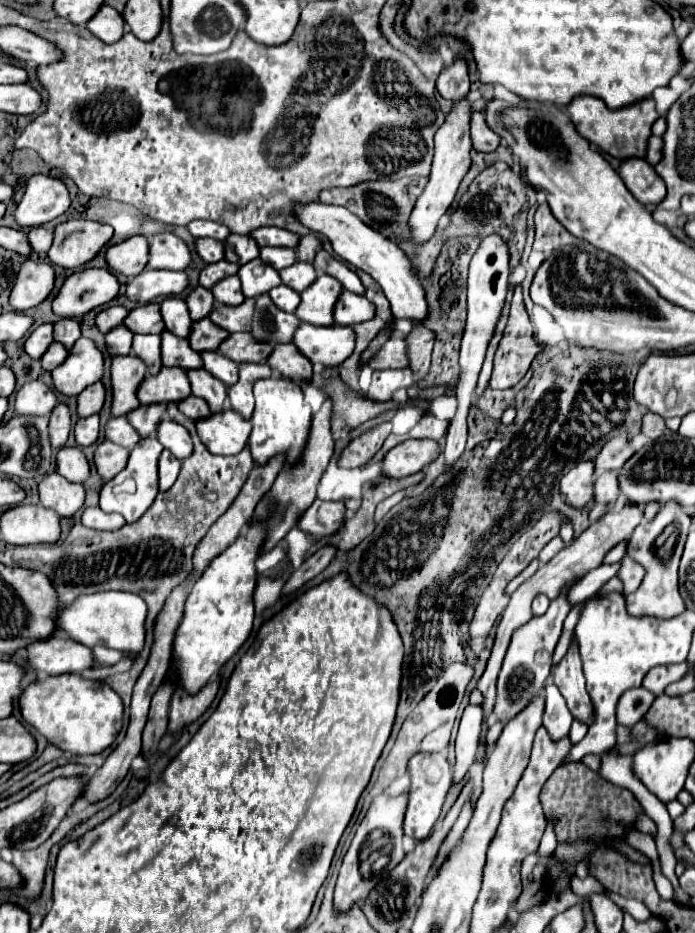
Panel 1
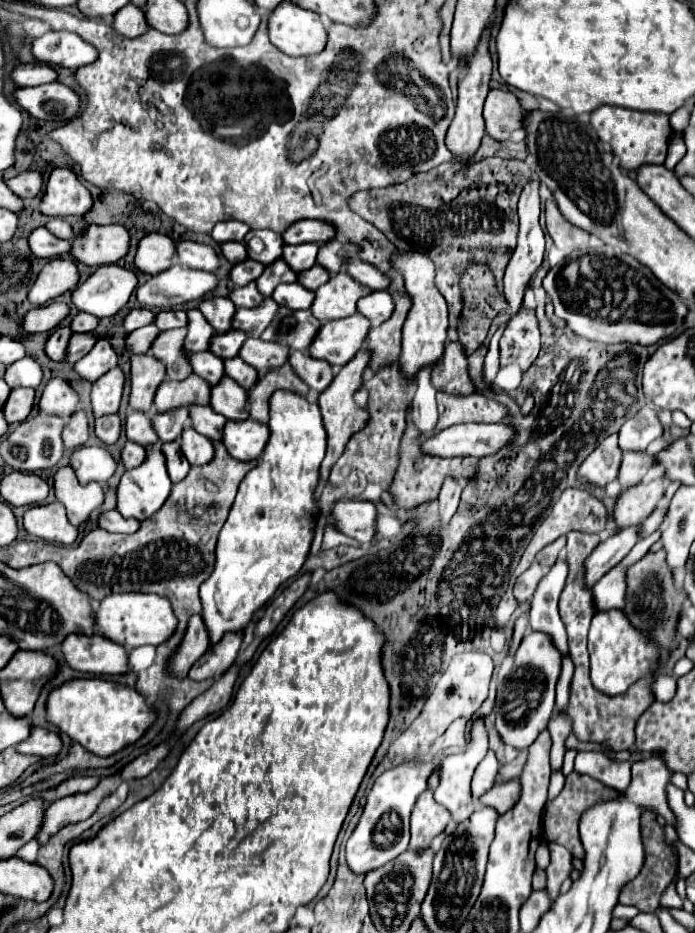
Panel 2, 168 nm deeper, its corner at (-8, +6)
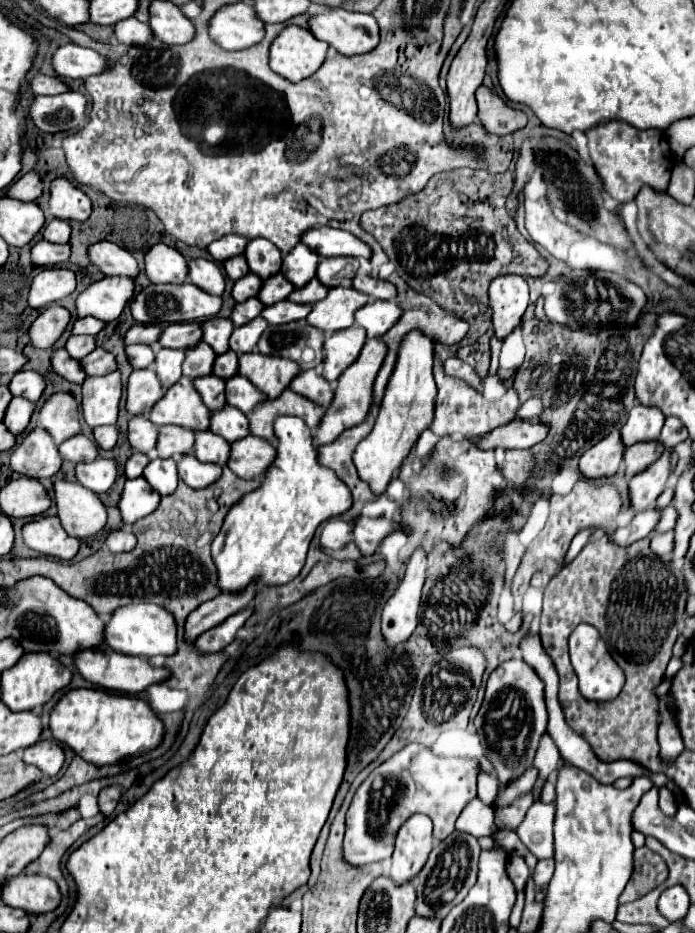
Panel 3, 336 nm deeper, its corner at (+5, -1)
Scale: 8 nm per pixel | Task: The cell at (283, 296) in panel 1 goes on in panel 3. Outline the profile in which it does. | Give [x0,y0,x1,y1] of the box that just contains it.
[262,299,310,325]

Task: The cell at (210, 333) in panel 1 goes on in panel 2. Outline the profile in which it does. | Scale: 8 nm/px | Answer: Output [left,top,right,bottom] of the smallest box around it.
[211,330,245,358]

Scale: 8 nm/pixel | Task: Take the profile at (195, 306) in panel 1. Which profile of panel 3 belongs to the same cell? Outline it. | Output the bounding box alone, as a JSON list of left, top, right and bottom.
[202,317,232,353]

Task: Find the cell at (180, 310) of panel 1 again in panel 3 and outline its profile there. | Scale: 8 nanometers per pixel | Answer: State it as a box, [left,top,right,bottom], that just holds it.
[182,341,216,379]

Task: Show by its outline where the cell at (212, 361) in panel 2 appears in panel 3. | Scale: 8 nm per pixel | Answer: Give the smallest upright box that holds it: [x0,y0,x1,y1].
[194,375,226,411]

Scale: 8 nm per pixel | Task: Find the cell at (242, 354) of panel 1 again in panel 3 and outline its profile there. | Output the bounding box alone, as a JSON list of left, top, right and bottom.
[238,353,300,397]

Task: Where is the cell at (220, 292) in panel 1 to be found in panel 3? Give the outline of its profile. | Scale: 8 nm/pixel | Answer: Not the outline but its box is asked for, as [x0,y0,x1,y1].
[230,297,264,327]

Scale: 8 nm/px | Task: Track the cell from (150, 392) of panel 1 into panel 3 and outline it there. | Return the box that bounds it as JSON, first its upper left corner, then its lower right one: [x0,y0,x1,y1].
[150,377,208,429]

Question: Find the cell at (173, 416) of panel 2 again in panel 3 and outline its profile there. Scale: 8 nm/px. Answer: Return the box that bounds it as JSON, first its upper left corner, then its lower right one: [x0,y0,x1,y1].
[156,425,192,459]

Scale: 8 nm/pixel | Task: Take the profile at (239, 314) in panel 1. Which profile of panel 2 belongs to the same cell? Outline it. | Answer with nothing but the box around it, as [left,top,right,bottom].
[233,298,279,338]

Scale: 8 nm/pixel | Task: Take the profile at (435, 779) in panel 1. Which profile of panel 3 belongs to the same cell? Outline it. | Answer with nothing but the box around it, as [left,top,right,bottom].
[390,813,432,885]

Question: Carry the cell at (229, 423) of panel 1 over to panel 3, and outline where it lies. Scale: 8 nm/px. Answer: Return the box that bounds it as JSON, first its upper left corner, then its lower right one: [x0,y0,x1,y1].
[228,435,276,477]

